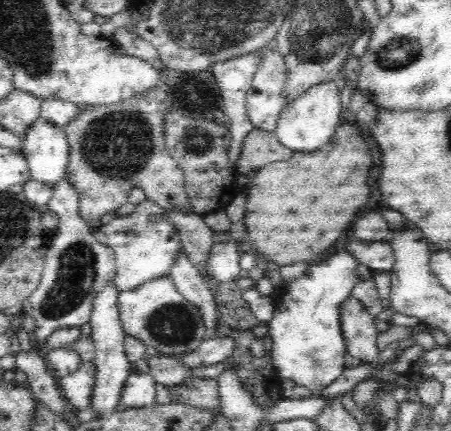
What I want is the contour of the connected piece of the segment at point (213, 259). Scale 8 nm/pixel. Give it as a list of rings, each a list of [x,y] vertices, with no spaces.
[[[233,238],[215,242],[211,247],[206,274],[209,280],[218,280],[218,282],[235,281],[239,278],[239,271],[242,269],[239,265],[243,251],[243,241]]]

